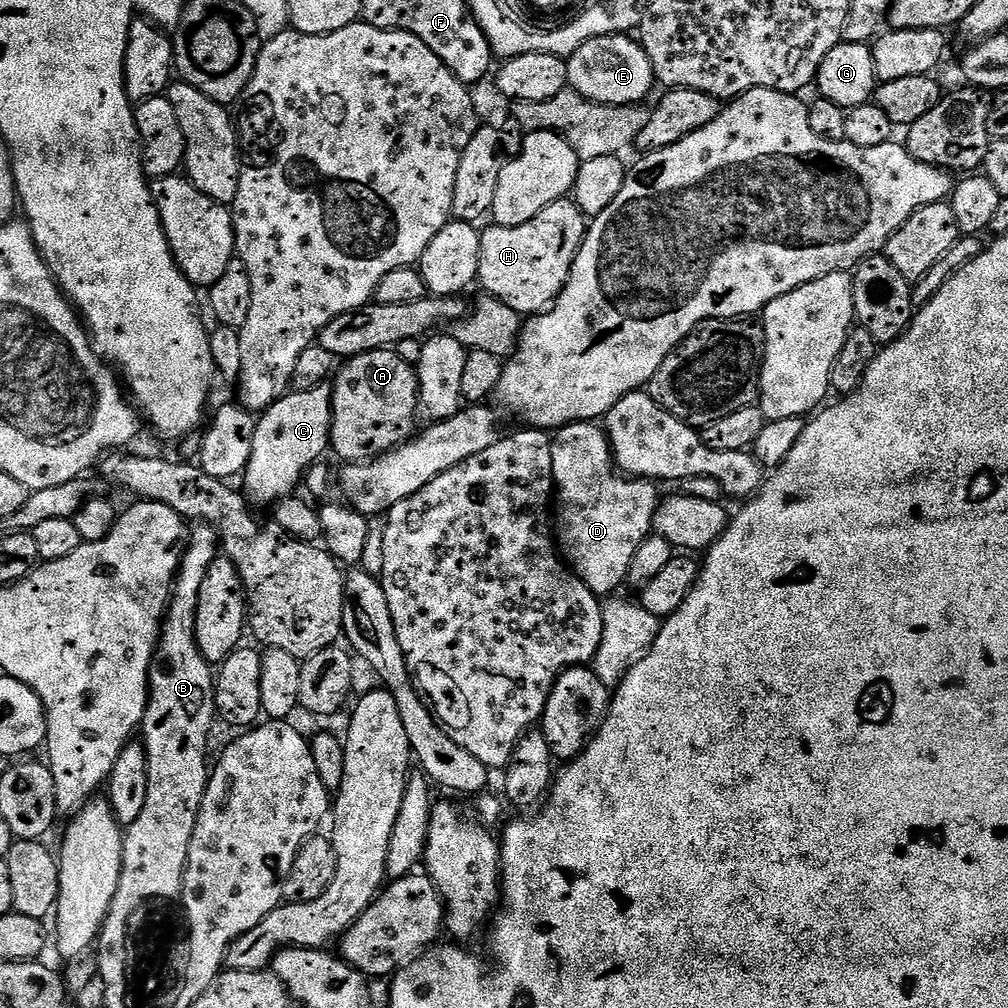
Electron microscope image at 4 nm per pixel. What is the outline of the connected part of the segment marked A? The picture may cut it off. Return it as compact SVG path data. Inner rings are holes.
M379 348L373 352L367 352L366 354L347 357L347 359L339 365L338 371L335 373L332 389L332 439L330 441L330 448L333 453L336 451L337 454L341 456L341 461L359 462L361 460L373 460L376 456L381 456L383 452L388 452L392 448L397 448L399 444L406 443L407 440L411 440L412 437L416 435L418 425L416 425L416 420L412 415L415 414L416 407L419 409L422 404L418 372L413 365L403 361L394 350Z

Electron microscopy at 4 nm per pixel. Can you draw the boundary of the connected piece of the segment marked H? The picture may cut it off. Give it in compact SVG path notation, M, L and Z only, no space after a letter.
M565 198L546 206L522 226L493 223L480 233L479 287L521 314L539 314L551 306L570 278L574 258L584 245L586 217L575 200Z

